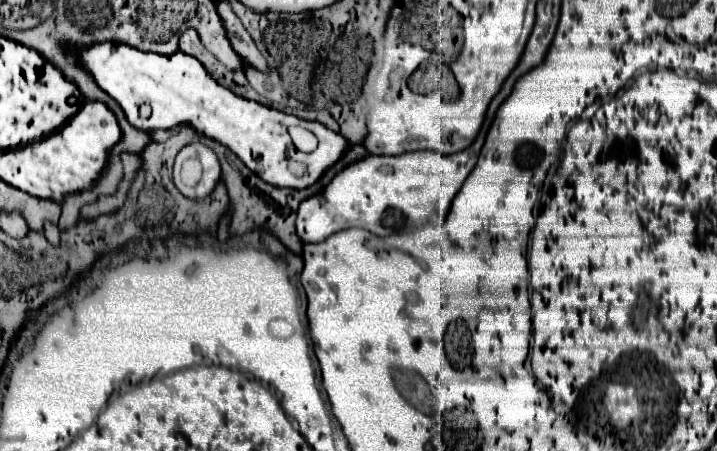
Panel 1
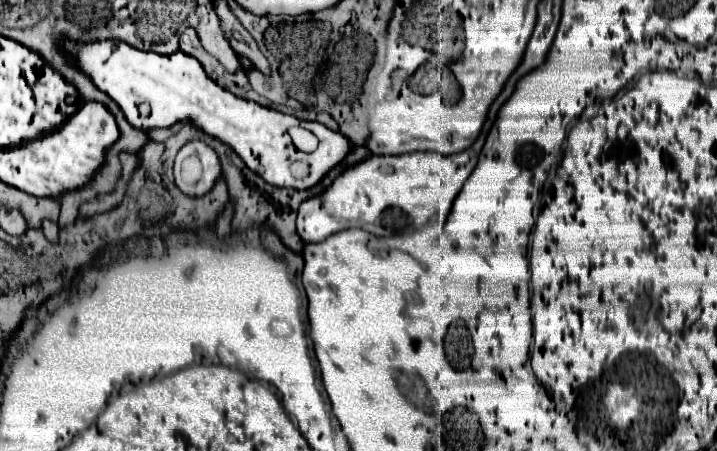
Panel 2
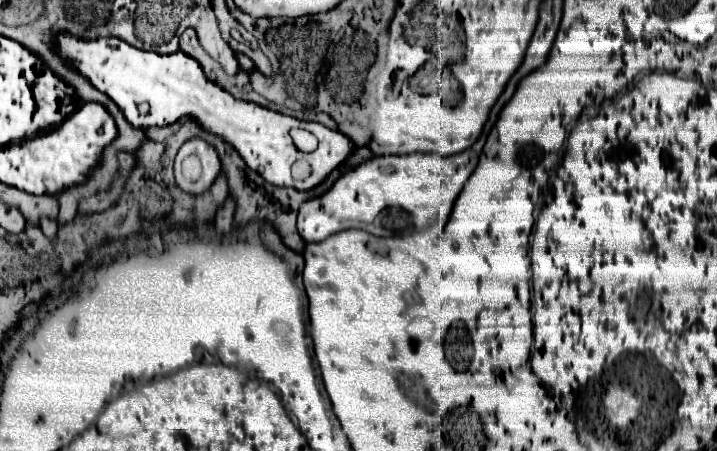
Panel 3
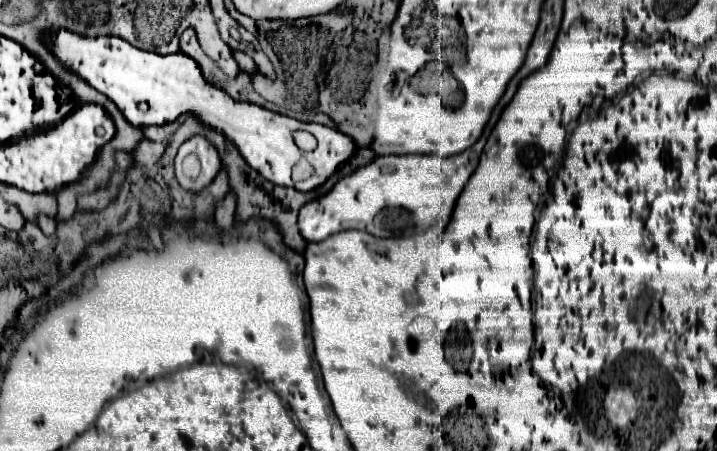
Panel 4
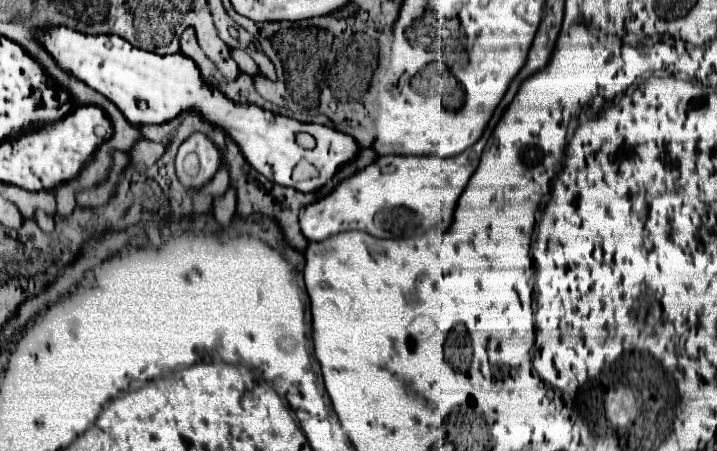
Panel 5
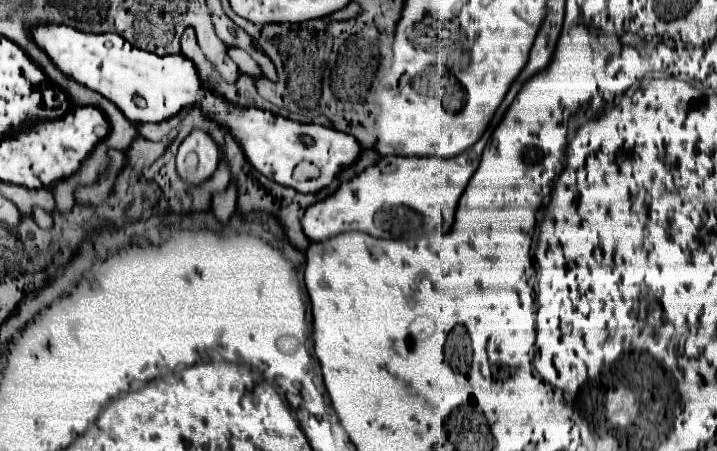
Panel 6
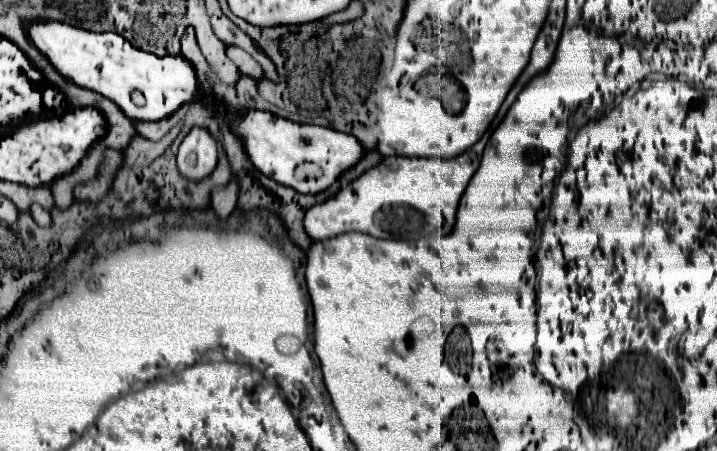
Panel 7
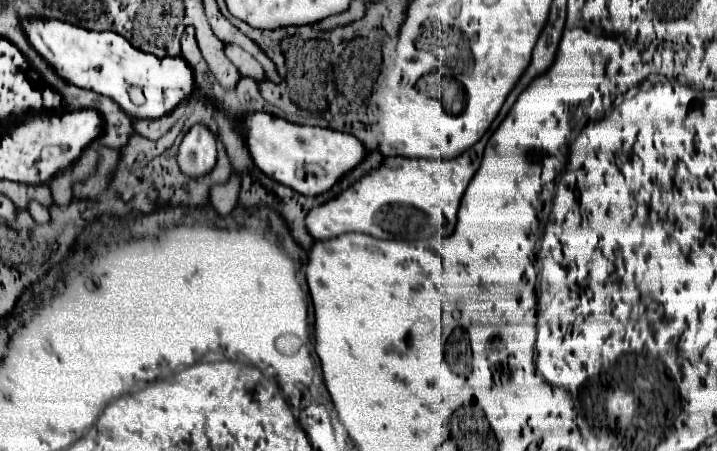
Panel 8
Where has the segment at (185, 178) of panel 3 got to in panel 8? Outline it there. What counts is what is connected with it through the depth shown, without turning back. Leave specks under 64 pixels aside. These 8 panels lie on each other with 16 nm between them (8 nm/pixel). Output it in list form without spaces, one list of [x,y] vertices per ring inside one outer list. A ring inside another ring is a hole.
[[[194,124],[180,144],[178,164],[190,176],[204,176],[216,164],[216,138],[204,124]]]

